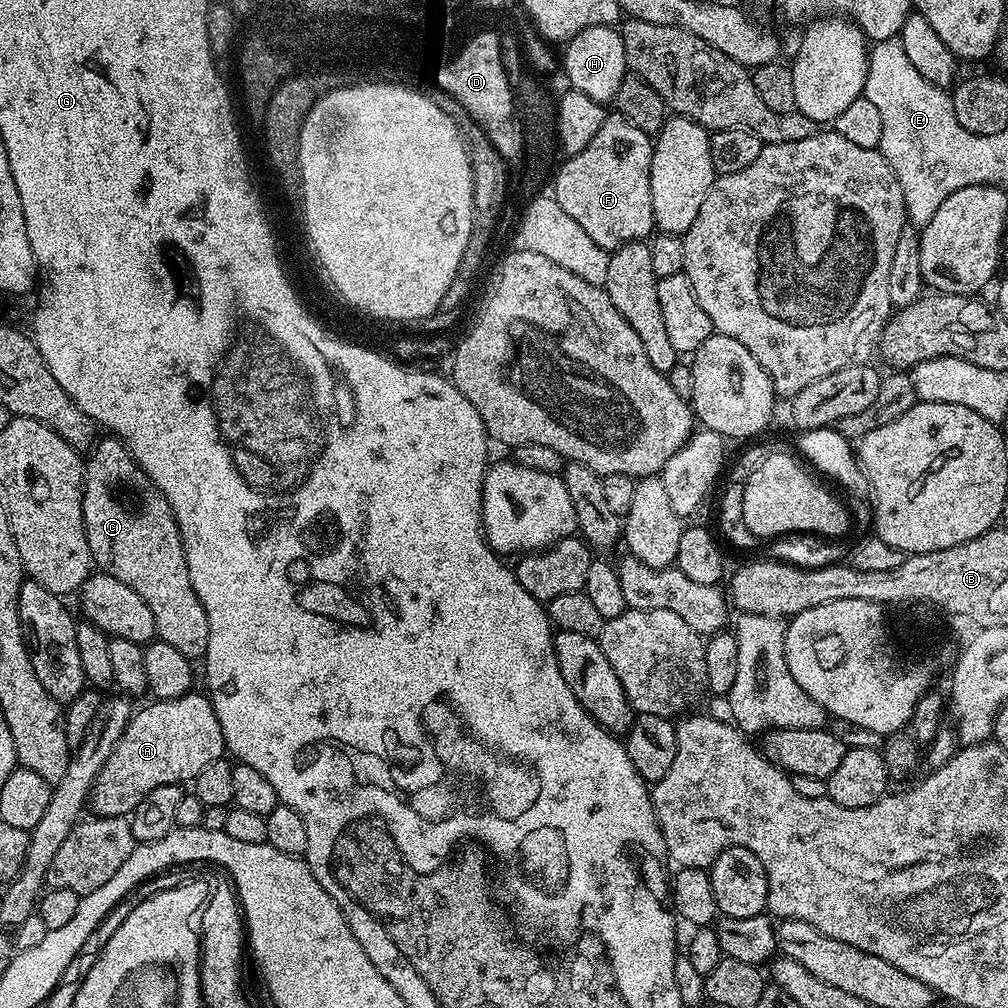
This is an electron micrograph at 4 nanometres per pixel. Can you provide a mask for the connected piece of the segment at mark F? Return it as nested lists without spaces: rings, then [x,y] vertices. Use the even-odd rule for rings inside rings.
[[[608,114],[586,150],[563,161],[565,164],[556,176],[556,201],[598,246],[615,250],[623,244],[647,241],[653,235],[654,206],[650,198],[653,143],[653,137],[638,130],[632,121]]]

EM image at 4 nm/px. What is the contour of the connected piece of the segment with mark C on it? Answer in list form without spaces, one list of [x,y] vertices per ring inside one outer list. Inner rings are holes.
[[[97,439],[84,466],[82,514],[95,567],[130,586],[150,606],[159,639],[170,642],[188,660],[199,661],[208,649],[210,626],[190,582],[182,534],[170,502],[150,482],[124,442],[107,439]]]

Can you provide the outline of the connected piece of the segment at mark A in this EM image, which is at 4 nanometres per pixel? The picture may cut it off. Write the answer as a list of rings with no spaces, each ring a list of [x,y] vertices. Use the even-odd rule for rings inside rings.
[[[193,690],[182,698],[153,699],[145,708],[137,707],[122,738],[114,746],[106,766],[92,783],[91,811],[97,816],[128,816],[150,790],[171,784],[195,781],[196,775],[210,762],[225,755],[224,735],[207,695]]]

